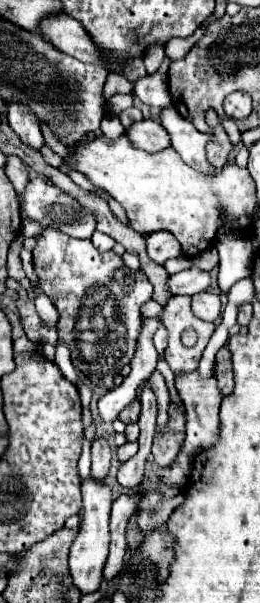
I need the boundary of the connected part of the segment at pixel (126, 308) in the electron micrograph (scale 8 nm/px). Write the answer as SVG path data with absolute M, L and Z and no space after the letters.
M32 219L22 221L22 235L24 237L38 237L34 247L34 271L38 275L38 285L56 305L60 319L58 319L58 337L70 347L74 367L84 373L92 383L100 383L106 389L114 387L114 377L120 373L124 365L130 363L136 351L136 339L142 329L142 315L140 307L152 299L152 283L148 281L144 271L132 271L124 265L122 257L114 251L98 251L90 239L74 239L58 229L42 227Z

